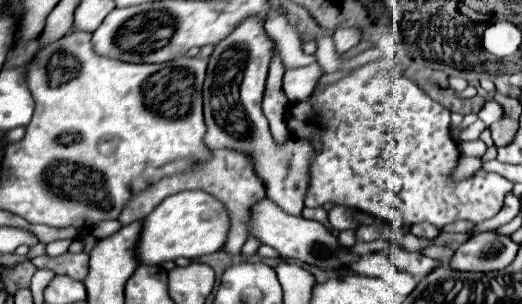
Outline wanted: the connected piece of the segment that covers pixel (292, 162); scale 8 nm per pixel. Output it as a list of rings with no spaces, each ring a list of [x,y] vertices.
[[[257,16],[237,24],[235,32],[215,46],[209,56],[207,78],[203,84],[203,112],[207,124],[205,142],[211,150],[233,148],[247,152],[255,160],[255,172],[267,186],[267,196],[271,194],[271,200],[275,200],[283,212],[299,216],[309,182],[307,170],[319,148],[311,140],[287,140],[279,146],[269,132],[269,122],[261,110],[261,102],[269,62],[273,58],[273,46],[275,42],[265,34]]]

